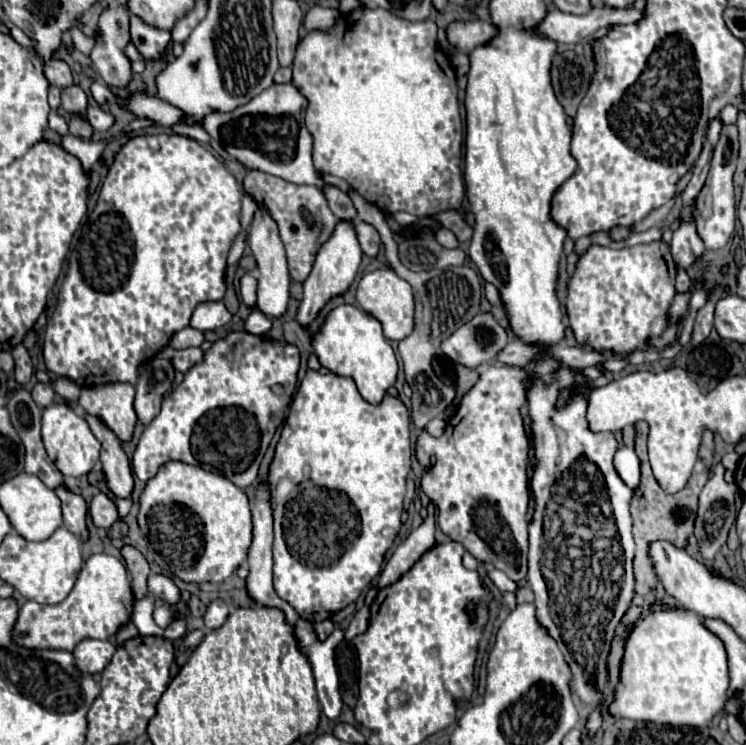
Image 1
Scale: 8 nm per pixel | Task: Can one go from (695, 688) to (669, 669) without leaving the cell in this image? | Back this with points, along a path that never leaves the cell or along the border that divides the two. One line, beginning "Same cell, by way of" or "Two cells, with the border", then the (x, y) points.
Same cell, by way of (694, 680)

